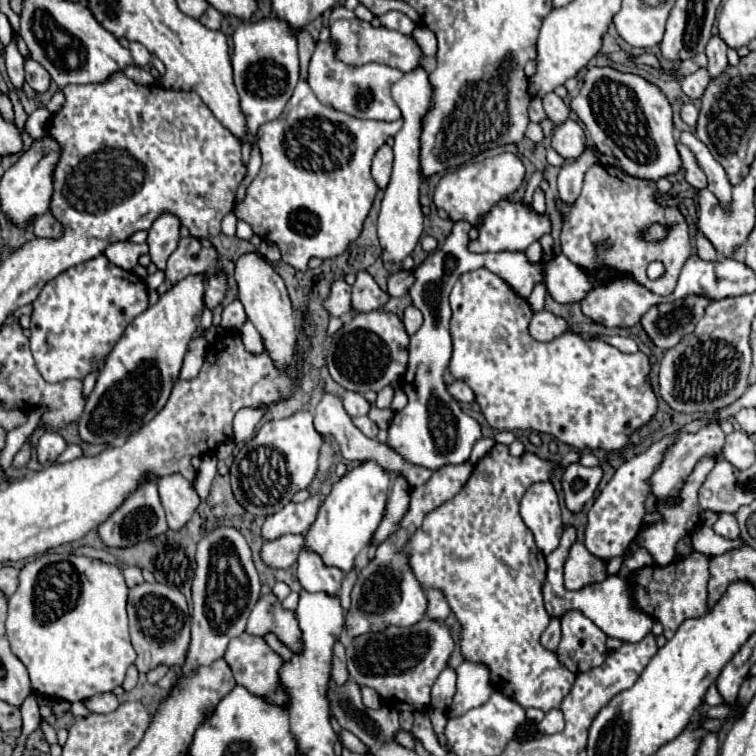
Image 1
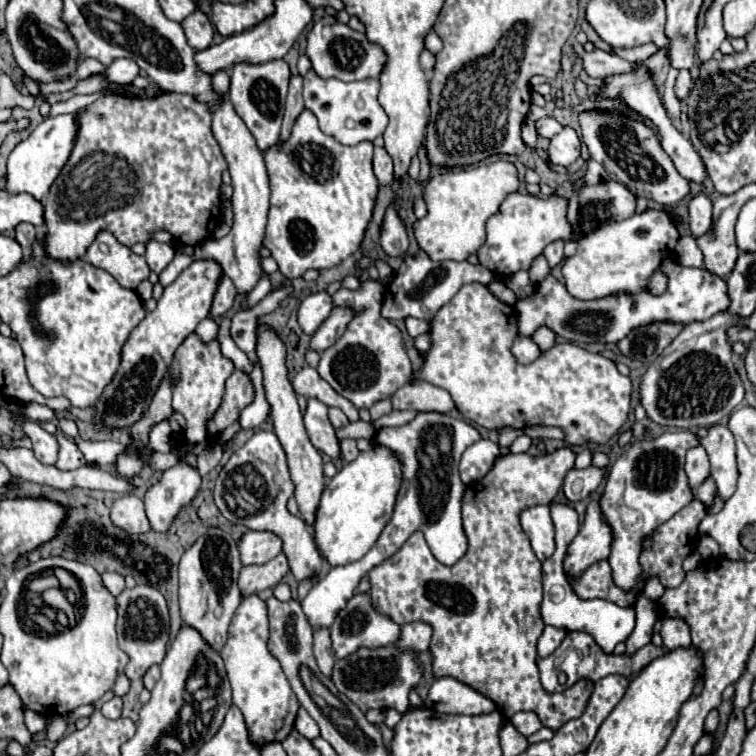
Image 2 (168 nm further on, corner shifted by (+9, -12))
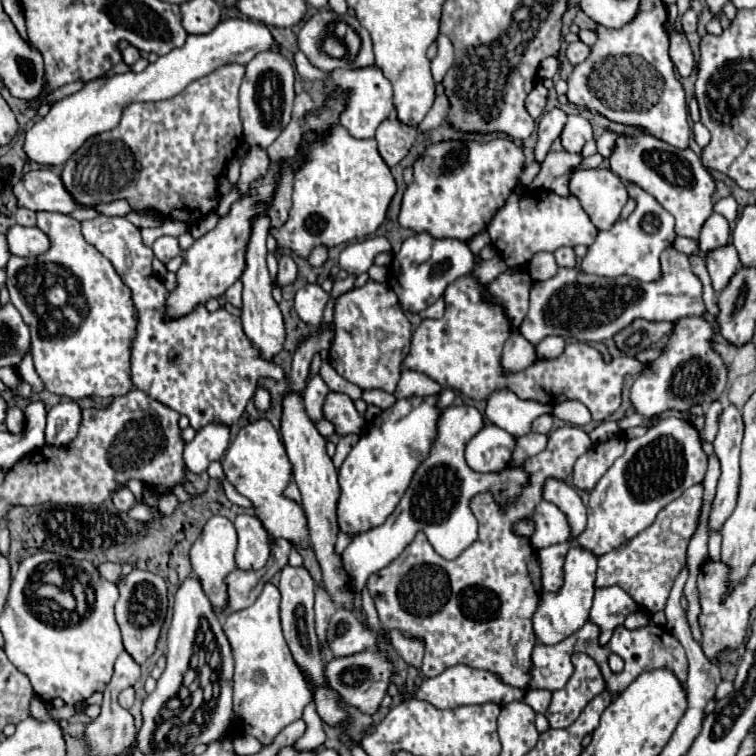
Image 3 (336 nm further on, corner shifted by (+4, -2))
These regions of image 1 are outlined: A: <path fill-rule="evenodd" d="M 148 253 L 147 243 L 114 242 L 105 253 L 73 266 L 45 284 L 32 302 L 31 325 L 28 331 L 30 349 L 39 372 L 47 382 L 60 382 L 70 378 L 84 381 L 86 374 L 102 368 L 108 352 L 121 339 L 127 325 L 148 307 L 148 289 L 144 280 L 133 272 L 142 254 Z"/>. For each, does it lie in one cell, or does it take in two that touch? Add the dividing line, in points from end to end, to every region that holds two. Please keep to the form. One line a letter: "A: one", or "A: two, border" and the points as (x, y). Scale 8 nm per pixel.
A: two, border (105, 253), (104, 255), (112, 263), (132, 271)

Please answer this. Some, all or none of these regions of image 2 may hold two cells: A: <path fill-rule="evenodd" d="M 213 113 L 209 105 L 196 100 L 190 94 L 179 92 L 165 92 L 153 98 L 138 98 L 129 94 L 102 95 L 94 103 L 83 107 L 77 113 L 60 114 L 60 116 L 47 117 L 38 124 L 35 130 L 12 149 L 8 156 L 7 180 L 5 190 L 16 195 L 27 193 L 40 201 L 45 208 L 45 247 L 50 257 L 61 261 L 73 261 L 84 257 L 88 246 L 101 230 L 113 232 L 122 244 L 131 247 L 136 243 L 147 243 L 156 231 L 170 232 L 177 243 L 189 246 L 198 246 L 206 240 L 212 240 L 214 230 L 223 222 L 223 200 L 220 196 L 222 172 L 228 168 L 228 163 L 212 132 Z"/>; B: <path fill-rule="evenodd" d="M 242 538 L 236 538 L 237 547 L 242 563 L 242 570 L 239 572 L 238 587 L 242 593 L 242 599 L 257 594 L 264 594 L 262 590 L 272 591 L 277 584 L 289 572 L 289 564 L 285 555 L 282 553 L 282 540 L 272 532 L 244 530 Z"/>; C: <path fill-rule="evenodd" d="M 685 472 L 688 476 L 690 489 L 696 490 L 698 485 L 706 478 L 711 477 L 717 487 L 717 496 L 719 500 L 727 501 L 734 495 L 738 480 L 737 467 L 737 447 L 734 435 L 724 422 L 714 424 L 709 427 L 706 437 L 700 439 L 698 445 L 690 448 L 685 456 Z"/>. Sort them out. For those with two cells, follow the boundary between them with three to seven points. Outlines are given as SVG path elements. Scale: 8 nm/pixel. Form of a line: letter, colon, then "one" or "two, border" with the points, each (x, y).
A: two, border (77, 113), (77, 135), (70, 152), (70, 157), (42, 197), (43, 200)
B: two, border (281, 553), (259, 565), (250, 564), (242, 567)
C: two, border (700, 442), (709, 461), (709, 473), (711, 476)

